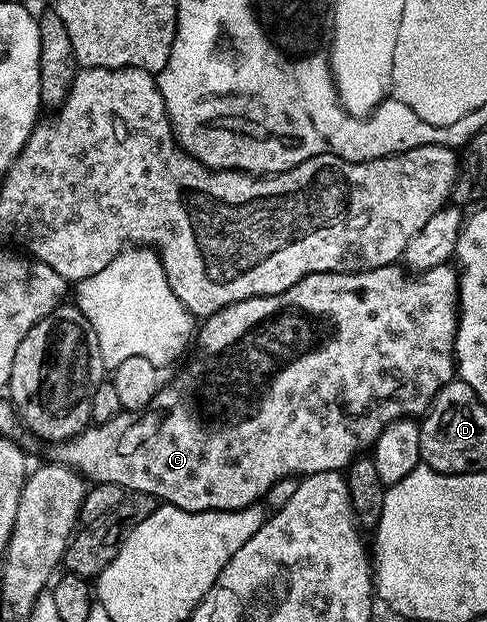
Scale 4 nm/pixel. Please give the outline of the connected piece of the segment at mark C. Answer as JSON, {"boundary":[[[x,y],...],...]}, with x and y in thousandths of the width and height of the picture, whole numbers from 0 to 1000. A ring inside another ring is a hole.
{"boundary":[[[906,423],[899,429],[887,429],[862,439],[834,439],[821,428],[801,426],[797,429],[780,429],[778,432],[762,432],[760,436],[674,436],[671,439],[639,439],[626,442],[614,452],[606,452],[606,458],[598,458],[598,465],[581,465],[581,471],[565,471],[563,474],[534,474],[532,477],[515,477],[501,481],[489,487],[466,490],[454,500],[444,500],[439,506],[427,508],[419,514],[421,519],[411,521],[409,531],[400,539],[400,558],[405,551],[405,572],[382,587],[380,596],[372,596],[355,611],[341,614],[333,621],[331,629],[314,641],[314,653],[300,654],[287,664],[251,664],[228,670],[228,677],[218,680],[191,680],[164,693],[154,703],[131,706],[125,712],[107,714],[99,720],[99,736],[111,744],[125,744],[131,751],[144,751],[148,757],[158,759],[177,772],[191,777],[226,777],[228,780],[244,780],[255,783],[259,791],[279,793],[292,789],[314,797],[316,802],[333,810],[349,815],[366,815],[378,822],[497,822],[501,815],[517,815],[530,805],[542,804],[548,786],[556,786],[556,780],[565,780],[577,770],[598,770],[604,767],[624,767],[645,764],[647,760],[671,760],[674,757],[706,759],[727,738],[735,736],[743,728],[756,727],[766,714],[774,711],[778,696],[786,696],[786,690],[795,690],[795,683],[803,683],[815,674],[846,674],[850,670],[871,669],[887,651],[889,641],[901,632],[901,625],[910,625],[910,619],[918,619],[934,608],[934,572],[930,556],[938,547],[938,452],[943,436],[936,428],[922,423]]]}

